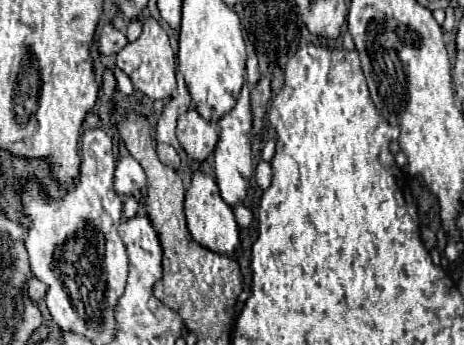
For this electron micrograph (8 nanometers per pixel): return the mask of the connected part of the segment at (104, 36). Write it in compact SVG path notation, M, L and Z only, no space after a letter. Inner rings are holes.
M103 24L97 28L97 46L103 56L117 54L125 44L127 44L125 34L115 30L111 24Z

